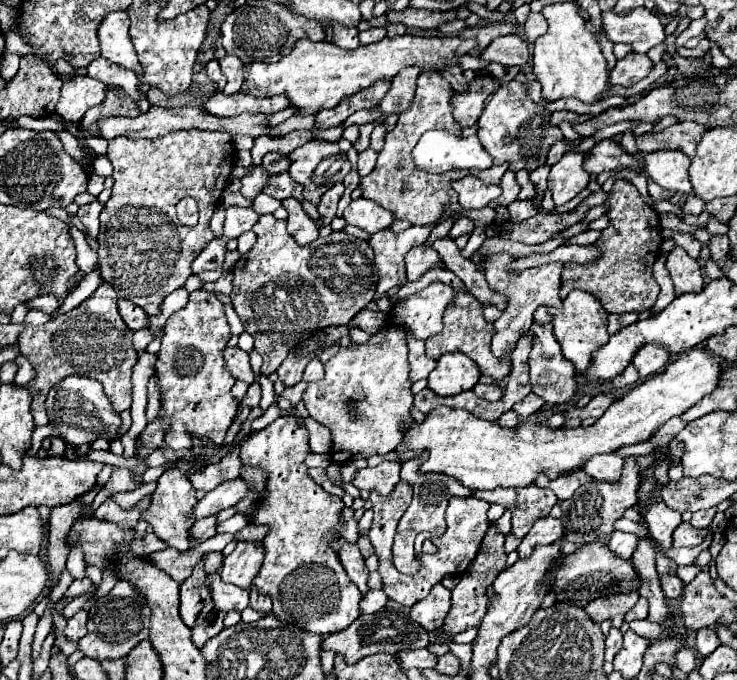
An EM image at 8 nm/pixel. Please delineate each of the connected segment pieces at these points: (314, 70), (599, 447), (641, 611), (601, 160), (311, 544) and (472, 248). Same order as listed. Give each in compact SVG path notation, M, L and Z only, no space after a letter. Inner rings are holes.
M403 34L393 40L383 38L381 42L359 46L355 50L341 50L331 42L311 42L309 38L301 38L301 42L297 42L291 54L281 58L277 64L253 62L245 66L243 92L233 96L217 92L211 96L211 100L207 100L203 110L207 110L213 116L237 116L243 112L273 114L289 108L291 106L289 98L293 98L293 106L299 108L299 114L317 114L319 110L333 108L343 98L373 86L377 80L393 80L407 66L417 66L421 68L421 72L443 72L449 66L455 66L459 58L469 54L475 46L477 40L463 40L459 36L423 38ZM251 94L259 94L265 98L257 98ZM283 94L289 94L289 98Z
M703 348L679 354L667 370L635 386L629 394L617 400L593 426L589 428L549 428L547 424L521 422L517 428L501 428L497 422L481 420L467 410L441 406L433 410L423 424L413 422L405 430L405 442L397 448L401 462L429 452L423 472L443 472L457 478L471 490L495 490L531 486L537 474L557 478L561 474L579 470L595 454L611 454L621 446L631 446L649 440L669 418L685 414L703 396L711 394L719 382L721 368L717 360Z
M639 598L639 602L629 610L629 614L625 616L625 622L631 622L631 620L637 620L637 618L647 618L647 610L649 610L649 604L645 598Z
M601 140L593 150L591 150L593 158L589 158L589 162L585 162L585 170L589 170L591 174L601 174L601 172L621 172L625 168L639 172L639 164L637 160L627 154L619 144L615 144L613 140Z
M285 416L285 426L267 426L265 430L251 434L251 438L245 440L241 446L243 464L261 466L269 476L267 478L269 492L259 502L253 518L255 524L269 526L269 534L263 540L265 560L257 578L253 580L253 586L257 586L257 590L273 598L273 610L271 610L273 616L315 634L331 634L345 630L359 616L359 600L363 596L357 590L357 586L349 582L349 576L345 574L341 562L337 562L333 550L329 550L329 542L333 542L333 538L339 538L337 526L341 524L339 512L343 510L343 502L341 498L325 492L319 484L315 484L309 478L305 466L307 454L309 454L309 432L307 428L299 426L293 416Z
M475 227L472 234L470 235L466 246L461 251L463 257L469 259L472 254L479 249L486 238L487 236L486 234L484 234L483 229L480 227Z

